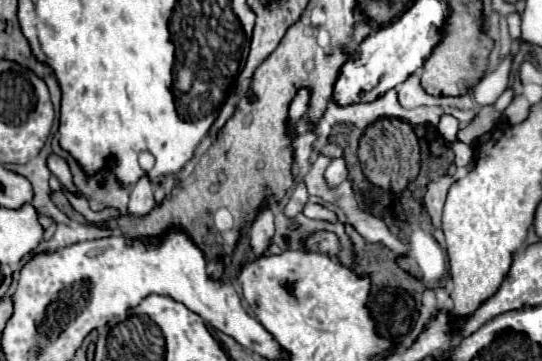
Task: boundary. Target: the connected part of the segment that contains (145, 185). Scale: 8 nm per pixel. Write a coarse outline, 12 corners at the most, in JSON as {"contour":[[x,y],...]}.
{"contour":[[144,176],[130,190],[128,214],[146,216],[156,204]]}

